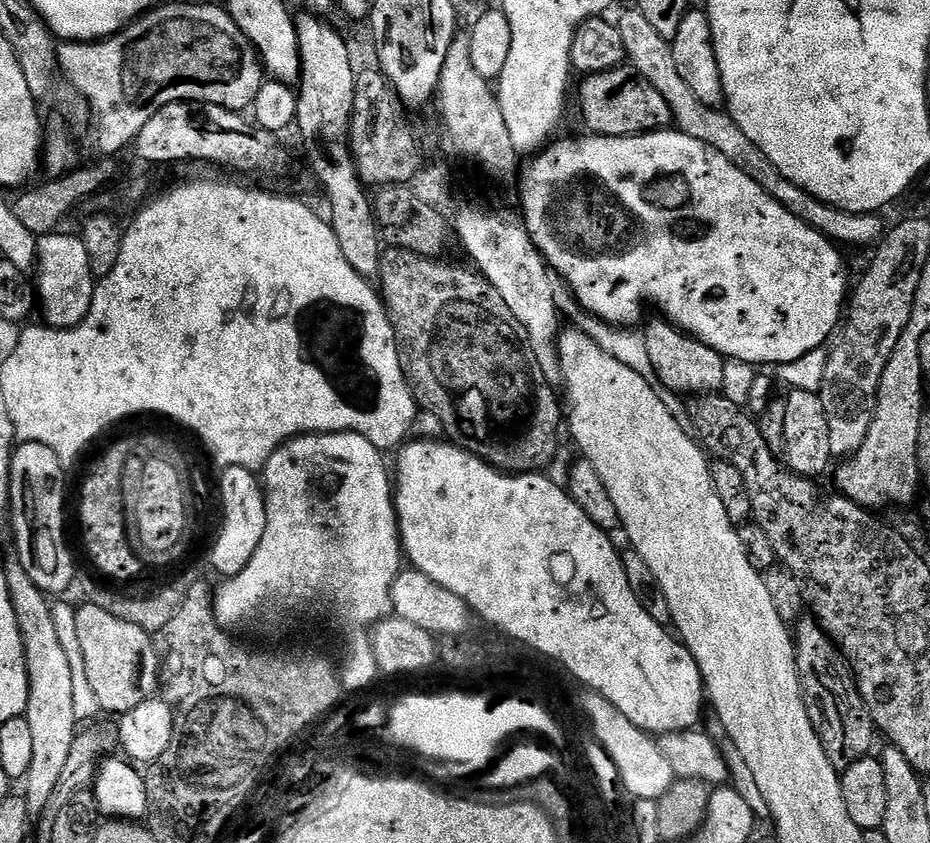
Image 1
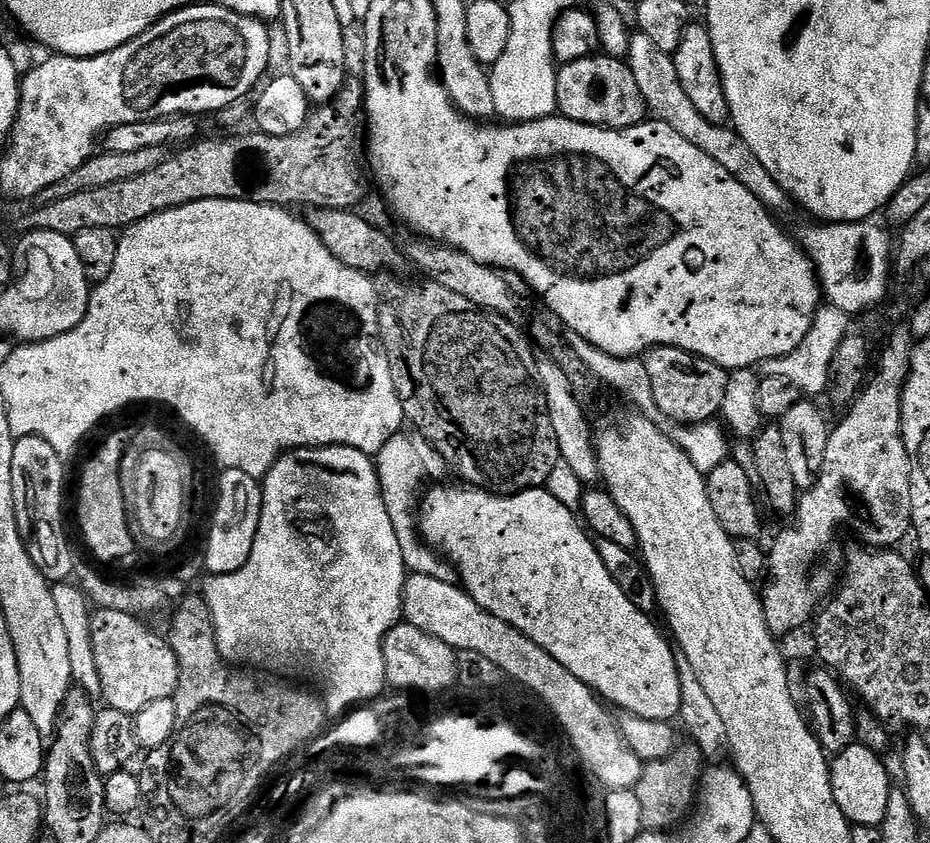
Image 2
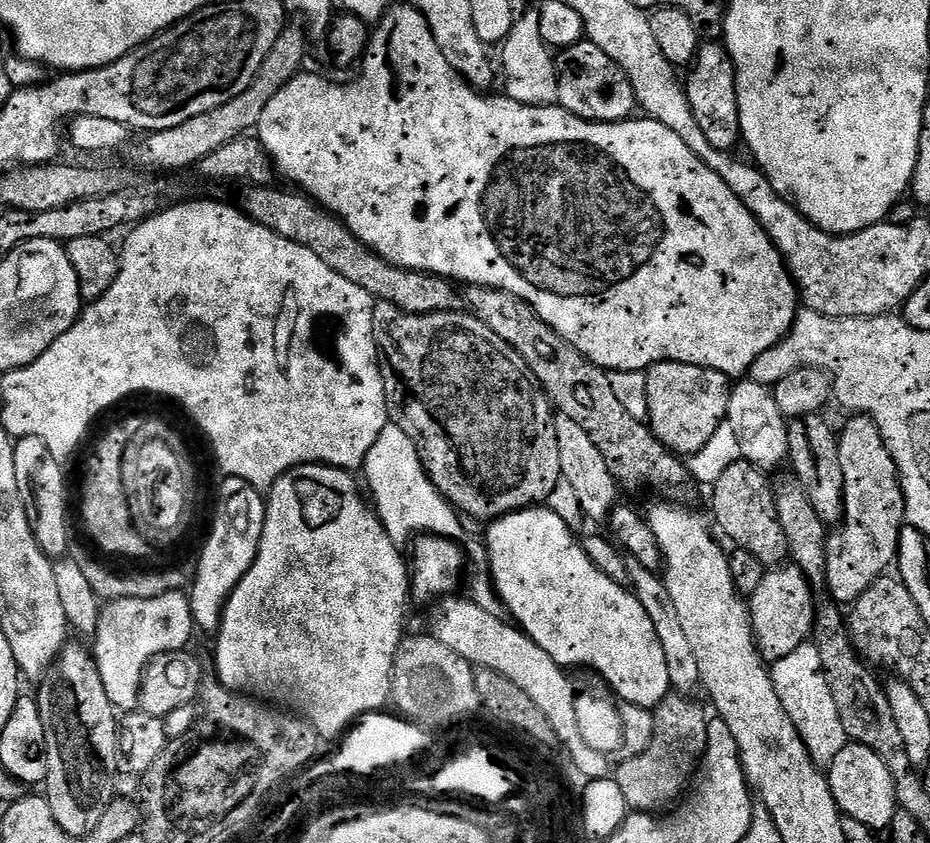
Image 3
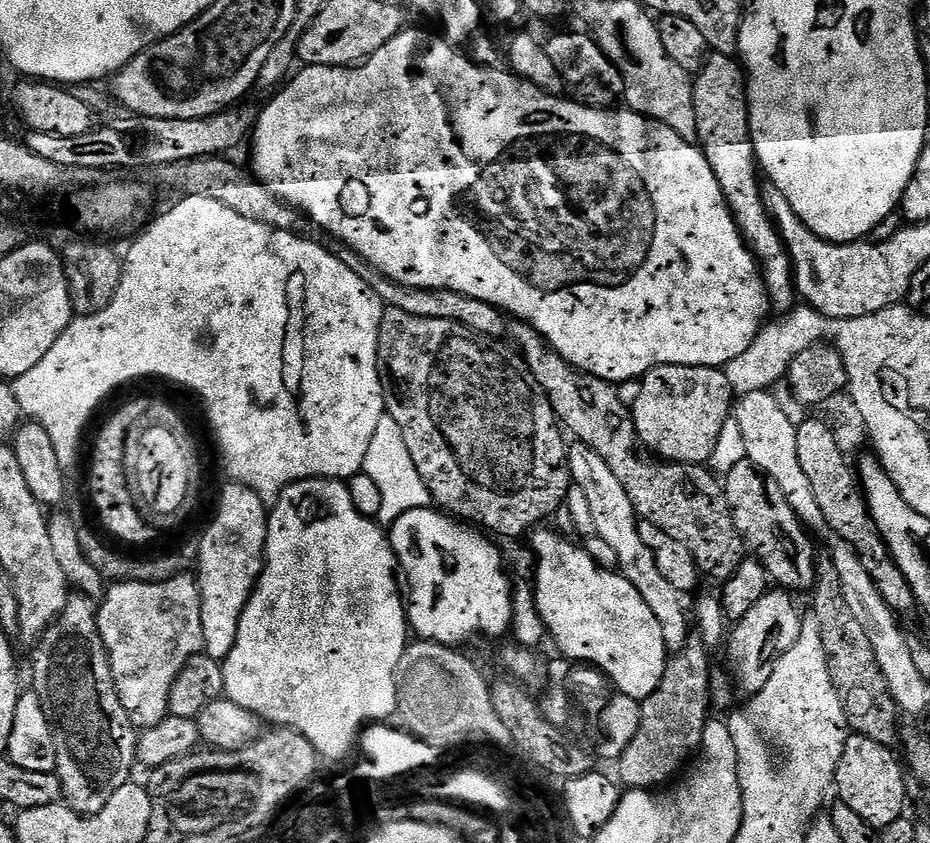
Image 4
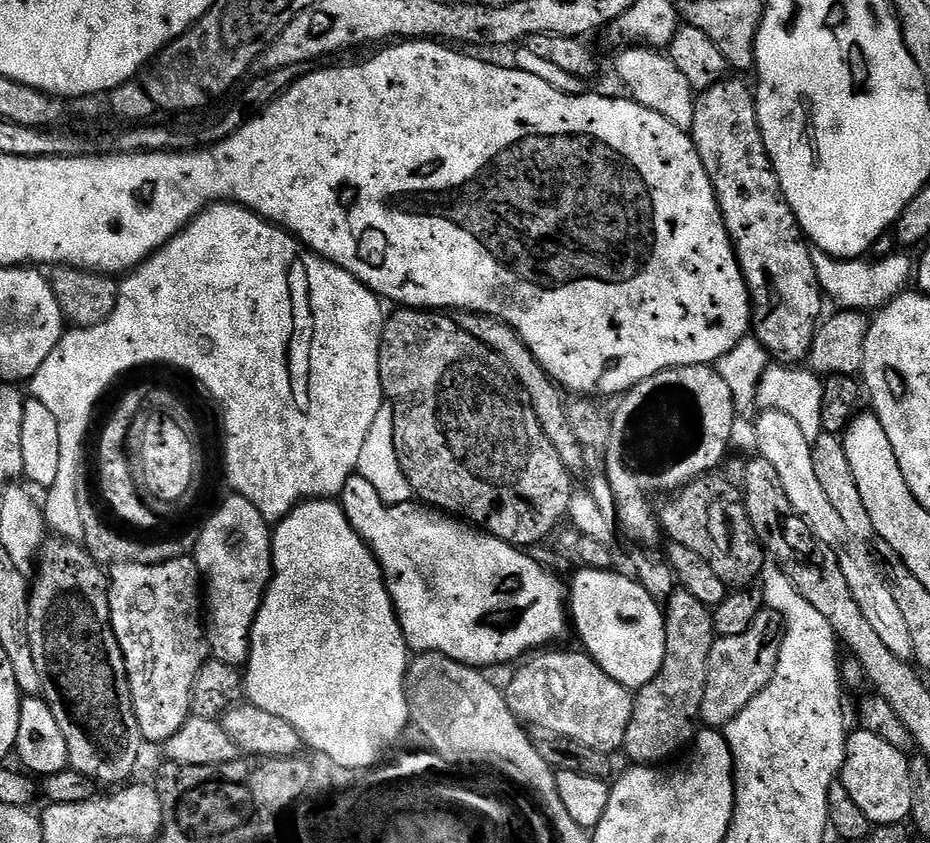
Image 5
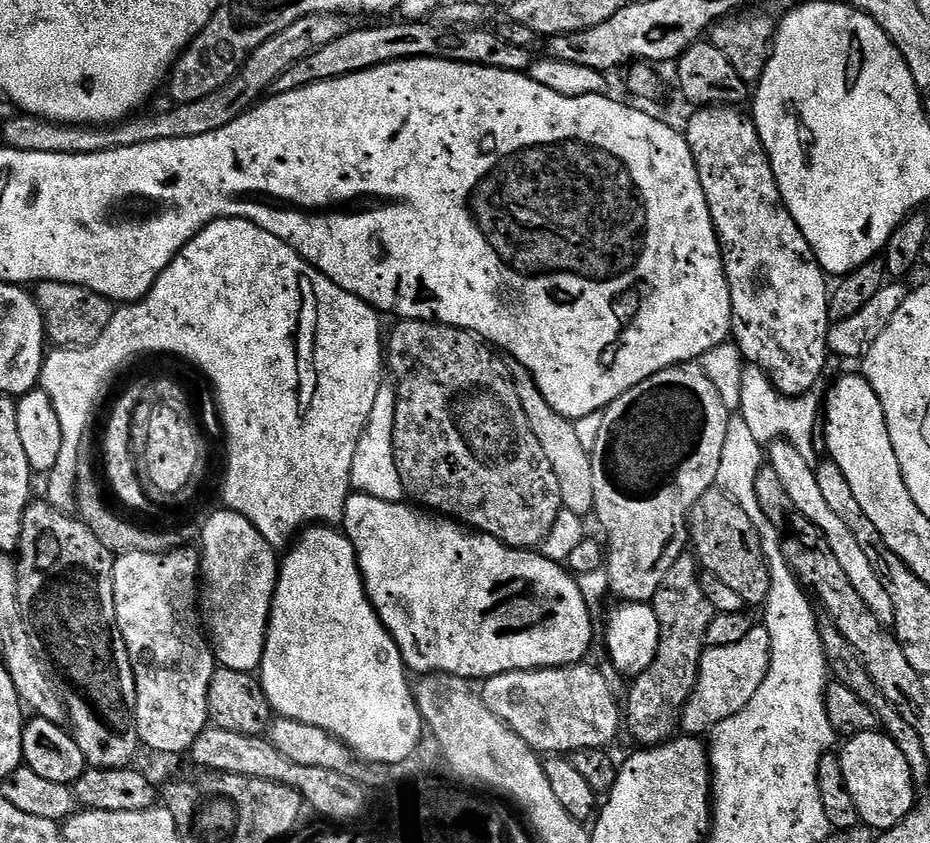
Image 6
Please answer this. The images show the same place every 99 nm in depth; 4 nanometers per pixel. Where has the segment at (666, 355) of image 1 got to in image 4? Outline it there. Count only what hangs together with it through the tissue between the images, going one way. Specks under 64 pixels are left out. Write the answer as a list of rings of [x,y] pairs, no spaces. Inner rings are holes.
[[[659,364],[642,377],[638,402],[630,407],[637,441],[653,457],[674,464],[704,464],[711,461],[723,423],[733,411],[734,393],[719,368]]]

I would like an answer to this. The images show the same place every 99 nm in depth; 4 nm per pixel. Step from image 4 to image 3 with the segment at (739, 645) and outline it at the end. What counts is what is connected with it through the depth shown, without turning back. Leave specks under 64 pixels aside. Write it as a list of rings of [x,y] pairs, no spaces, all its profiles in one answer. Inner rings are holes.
[[[776,566],[765,571],[758,590],[754,590],[750,598],[750,615],[756,649],[766,662],[775,662],[786,658],[786,654],[794,654],[794,650],[798,650],[798,646],[805,644],[813,635],[816,604],[812,593],[814,588],[797,566]]]

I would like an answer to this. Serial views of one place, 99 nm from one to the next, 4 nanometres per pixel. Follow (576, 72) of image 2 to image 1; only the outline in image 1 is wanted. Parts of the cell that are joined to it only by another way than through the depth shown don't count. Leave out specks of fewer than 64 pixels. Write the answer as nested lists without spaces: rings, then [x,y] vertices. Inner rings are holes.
[[[621,65],[610,71],[589,73],[583,77],[578,100],[589,133],[606,137],[639,136],[642,133],[667,129],[672,123],[672,111],[658,93],[635,68]]]

